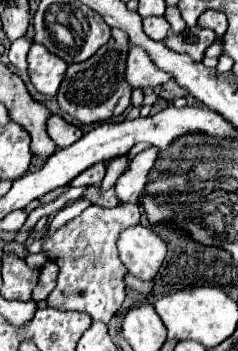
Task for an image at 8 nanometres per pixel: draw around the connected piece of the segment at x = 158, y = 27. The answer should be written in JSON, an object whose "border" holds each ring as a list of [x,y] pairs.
{"border":[[[150,16],[144,20],[144,32],[154,40],[164,40],[168,36],[170,24],[164,16]]]}

